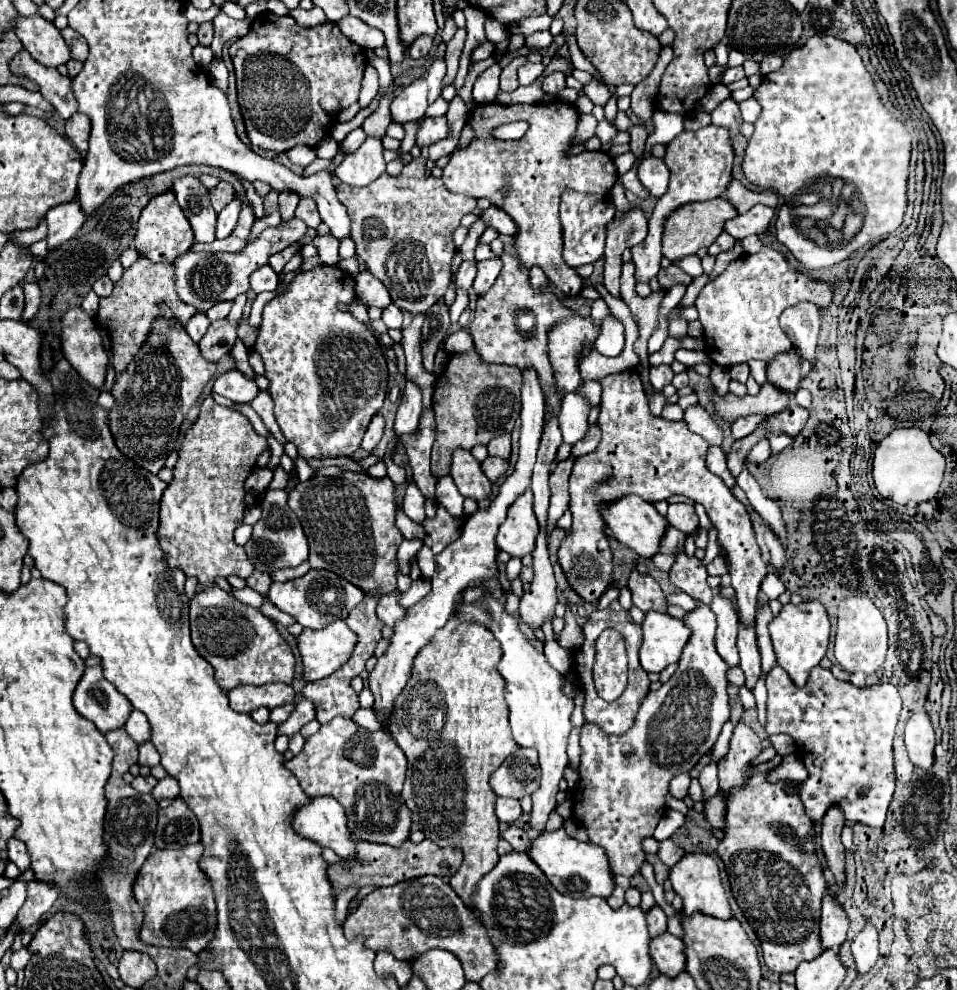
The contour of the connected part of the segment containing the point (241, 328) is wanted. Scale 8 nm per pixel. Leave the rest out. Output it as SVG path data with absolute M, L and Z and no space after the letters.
M240 321L240 325L238 325L238 337L244 341L244 345L246 345L248 349L252 349L252 345L254 345L254 341L256 341L256 331L250 331L248 323L246 323L246 321Z

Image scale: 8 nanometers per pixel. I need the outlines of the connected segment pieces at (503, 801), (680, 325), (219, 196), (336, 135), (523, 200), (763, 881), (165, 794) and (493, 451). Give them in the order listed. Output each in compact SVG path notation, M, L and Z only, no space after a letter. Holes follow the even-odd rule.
M500 797L496 801L496 815L502 823L514 823L522 815L520 801L516 801L512 797Z
M676 319L676 323L670 323L670 327L668 327L668 335L682 341L686 337L686 325L688 325L688 321Z
M220 181L216 187L212 187L210 191L208 191L208 197L210 197L210 201L212 201L212 207L214 207L214 211L218 213L224 205L228 205L228 201L232 201L234 199L234 187L228 183L228 181Z
M378 95L374 97L369 106L363 110L360 110L356 117L346 123L336 122L330 132L331 137L340 145L345 139L346 135L353 129L361 126L365 118L370 116L378 107Z
M552 101L552 103L514 103L514 105L502 105L502 103L476 103L476 107L470 111L466 125L474 131L474 139L466 147L456 147L450 155L448 165L442 169L442 181L444 187L450 193L462 193L468 197L486 197L494 207L504 209L516 223L518 233L514 235L514 249L516 257L520 259L522 269L530 269L538 265L550 283L560 289L564 295L578 295L582 289L582 277L564 263L562 259L562 233L558 223L558 199L560 191L564 187L572 187L582 193L608 193L616 179L618 171L608 153L602 151L582 151L578 155L570 155L570 149L574 147L574 135L580 121L580 113L572 103L566 101ZM512 121L526 121L528 131L522 139L516 141L502 141L496 139L492 133L496 127Z
M738 723L734 735L730 739L728 753L718 759L718 779L720 779L720 795L724 799L726 827L722 829L724 837L718 843L718 857L726 865L726 873L730 879L730 887L734 899L738 901L744 917L750 927L758 935L762 943L762 957L766 967L772 973L794 973L802 961L812 961L824 949L820 945L820 903L826 893L826 879L822 873L820 859L816 855L816 831L814 821L808 819L800 795L790 789L792 781L768 781L768 775L774 769L756 771L752 761L762 753L762 741L758 735L744 723Z
M164 777L158 781L158 785L152 789L152 797L156 801L162 801L162 799L174 799L178 797L178 783L172 779L172 777Z
M500 435L492 439L486 447L488 447L488 455L510 459L510 435Z

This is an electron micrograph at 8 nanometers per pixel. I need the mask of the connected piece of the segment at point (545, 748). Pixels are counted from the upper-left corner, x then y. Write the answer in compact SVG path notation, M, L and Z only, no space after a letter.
M482 581L482 585L488 589L492 597L470 605L470 607L458 607L456 611L460 613L462 619L478 619L480 623L488 625L494 637L502 645L502 661L498 665L500 675L506 679L506 701L510 707L510 727L514 741L520 747L534 747L538 749L540 755L540 769L542 769L542 785L536 793L532 793L532 827L544 831L546 819L550 811L556 807L556 793L558 793L558 783L564 777L564 769L568 765L566 757L566 745L568 745L568 735L570 735L570 715L574 709L574 703L560 693L562 685L562 675L550 667L544 655L540 655L528 639L522 635L518 629L518 623L514 617L506 613L504 599L502 599L502 589L498 583L492 581Z

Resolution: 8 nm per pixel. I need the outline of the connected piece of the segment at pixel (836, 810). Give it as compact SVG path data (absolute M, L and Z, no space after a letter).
M830 805L820 821L822 849L828 859L828 867L836 877L836 885L844 883L844 845L840 843L840 831L844 827L844 811L838 805Z

